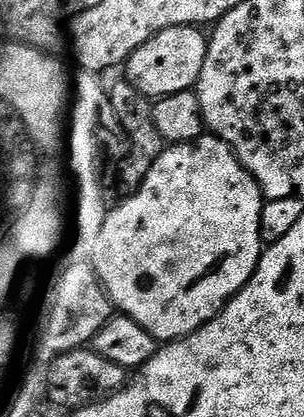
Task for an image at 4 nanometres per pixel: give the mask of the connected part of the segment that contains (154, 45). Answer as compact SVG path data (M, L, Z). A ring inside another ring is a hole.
M198 26L170 27L157 33L127 59L126 78L141 94L152 101L164 99L173 93L192 90L201 77L209 42L208 36L199 31L202 30Z

